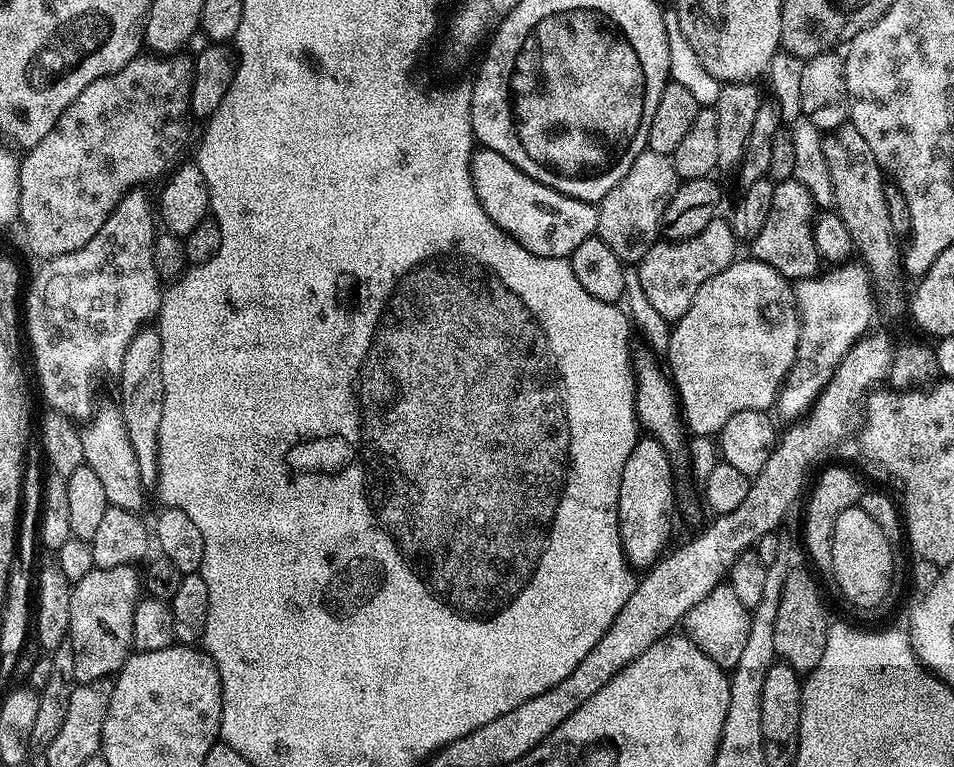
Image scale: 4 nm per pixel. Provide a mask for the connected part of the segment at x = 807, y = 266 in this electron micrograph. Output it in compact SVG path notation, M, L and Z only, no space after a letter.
M795 178L781 180L776 184L774 198L770 201L770 215L762 230L750 242L751 255L770 266L779 276L789 282L809 279L821 271L822 254L816 248L812 226L818 207L812 200L807 186Z

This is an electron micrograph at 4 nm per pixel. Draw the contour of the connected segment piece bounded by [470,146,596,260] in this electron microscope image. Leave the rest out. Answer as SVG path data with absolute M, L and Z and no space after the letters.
M483 146L477 147L472 153L472 163L470 165L472 169L472 189L476 191L476 197L478 202L482 206L482 210L486 210L486 214L495 222L497 226L508 236L513 236L526 250L530 250L530 254L535 256L541 256L542 258L558 258L559 260L571 257L574 250L578 250L578 246L582 246L582 242L586 242L586 238L596 235L596 208L593 207L589 201L578 200L575 196L568 196L564 192L554 190L550 186L546 186L542 182L538 182L534 178L530 178L522 170L515 168L506 158L502 158L502 154L498 154L494 150L485 148Z

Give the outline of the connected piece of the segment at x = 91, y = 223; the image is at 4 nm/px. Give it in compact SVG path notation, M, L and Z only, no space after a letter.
M141 54L126 66L108 76L90 82L54 122L50 134L34 147L27 149L21 159L19 189L19 223L26 244L39 258L61 256L78 250L102 230L102 222L118 206L127 192L139 189L155 176L169 171L168 163L184 144L192 103L192 65L183 54Z

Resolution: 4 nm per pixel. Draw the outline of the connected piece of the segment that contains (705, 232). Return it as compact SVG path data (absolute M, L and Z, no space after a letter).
M723 218L712 220L701 232L685 240L664 238L653 244L651 250L638 261L638 282L642 290L646 290L646 298L650 298L650 306L654 306L654 310L658 310L664 320L675 322L682 319L686 310L690 310L690 302L694 302L694 294L698 294L698 290L702 290L702 286L707 280L714 278L714 274L726 270L726 266L730 266L737 259L736 247L738 241L733 225L729 221L727 224Z

